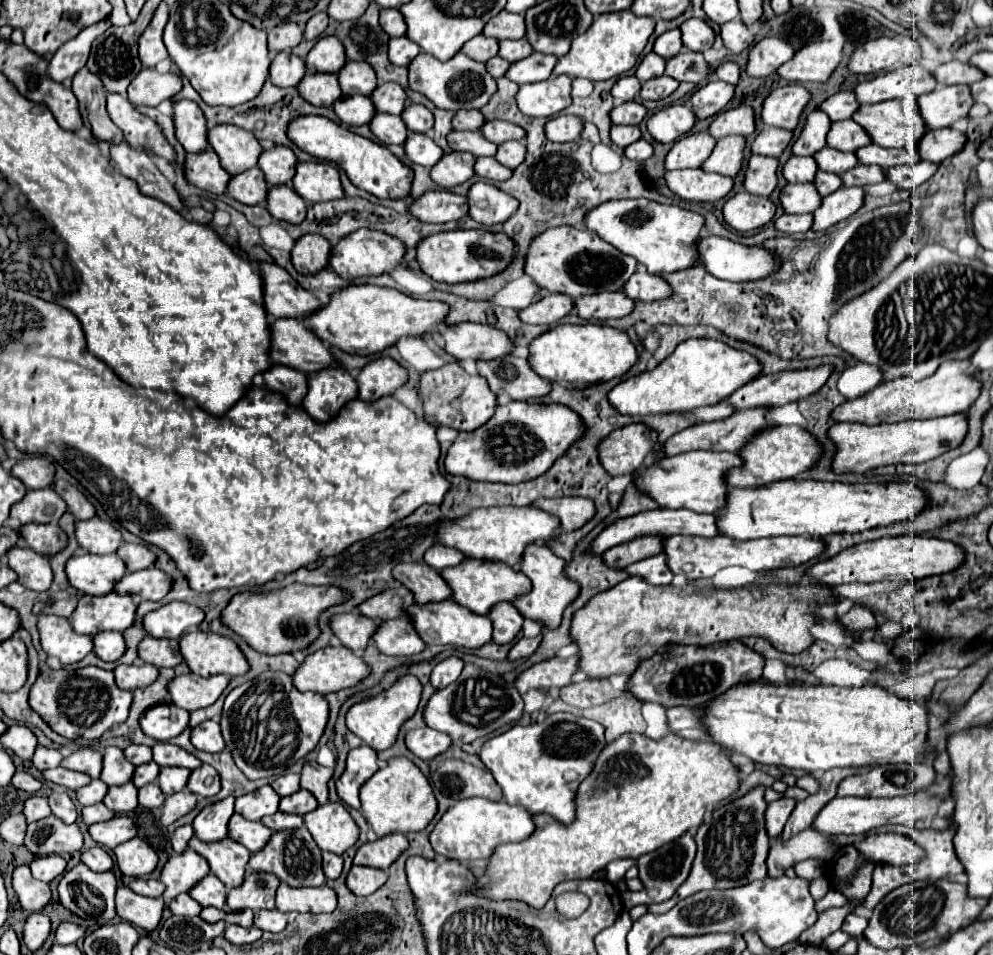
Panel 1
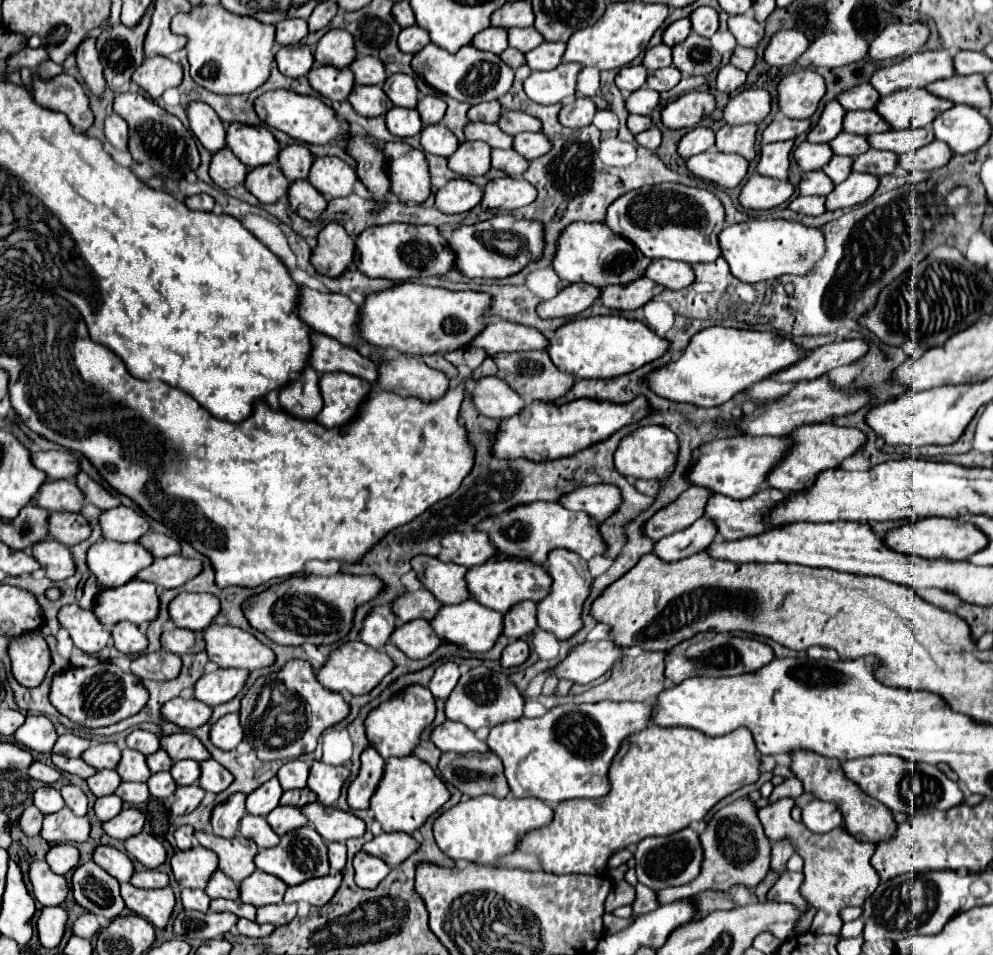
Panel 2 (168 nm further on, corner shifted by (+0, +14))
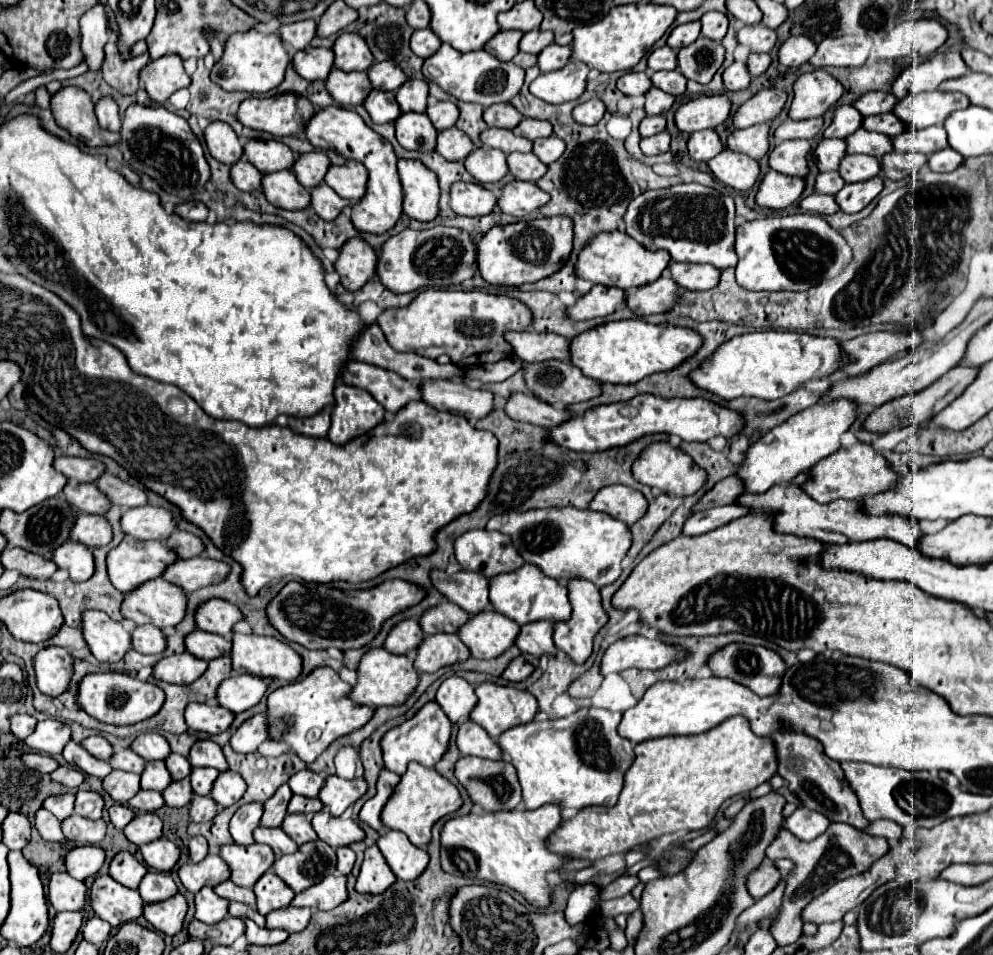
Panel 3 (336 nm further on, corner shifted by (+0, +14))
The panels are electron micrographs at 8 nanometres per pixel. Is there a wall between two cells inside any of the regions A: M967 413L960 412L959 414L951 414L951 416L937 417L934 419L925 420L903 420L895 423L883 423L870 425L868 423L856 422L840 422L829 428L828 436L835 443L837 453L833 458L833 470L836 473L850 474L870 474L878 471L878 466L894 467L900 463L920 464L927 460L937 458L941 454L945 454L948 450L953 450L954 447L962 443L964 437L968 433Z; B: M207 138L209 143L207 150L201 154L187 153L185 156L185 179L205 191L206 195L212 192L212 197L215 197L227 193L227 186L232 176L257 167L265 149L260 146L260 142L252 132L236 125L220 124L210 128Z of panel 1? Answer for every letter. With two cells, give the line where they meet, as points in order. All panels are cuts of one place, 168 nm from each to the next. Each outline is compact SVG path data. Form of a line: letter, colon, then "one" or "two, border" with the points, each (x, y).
A: one
B: two, border (209, 147), (217, 155), (220, 164), (232, 175)

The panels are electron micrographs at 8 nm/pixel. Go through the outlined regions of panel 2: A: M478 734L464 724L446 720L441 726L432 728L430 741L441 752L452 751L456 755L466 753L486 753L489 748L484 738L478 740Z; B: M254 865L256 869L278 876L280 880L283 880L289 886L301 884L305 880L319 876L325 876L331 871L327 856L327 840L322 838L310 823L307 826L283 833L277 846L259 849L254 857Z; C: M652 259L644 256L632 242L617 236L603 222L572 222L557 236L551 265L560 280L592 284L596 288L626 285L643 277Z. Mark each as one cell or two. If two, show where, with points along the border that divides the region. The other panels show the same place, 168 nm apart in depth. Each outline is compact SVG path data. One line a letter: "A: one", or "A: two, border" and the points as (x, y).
A: one
B: one
C: one

